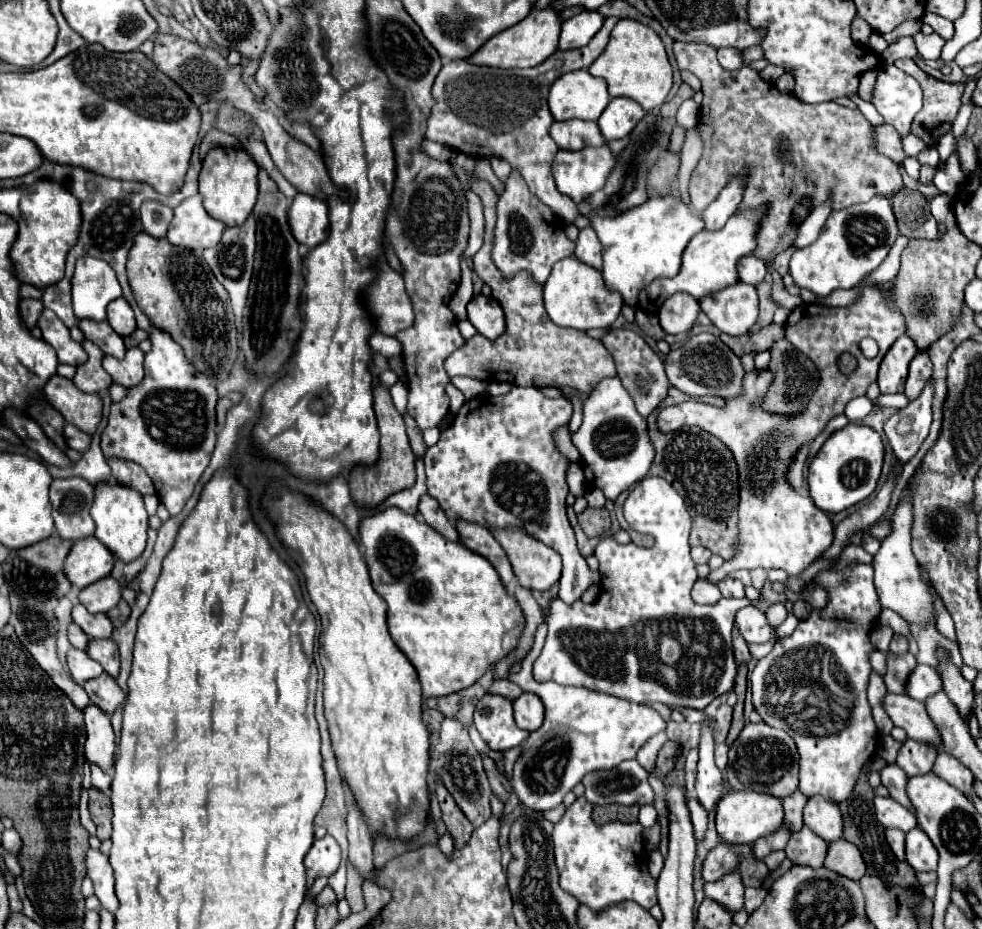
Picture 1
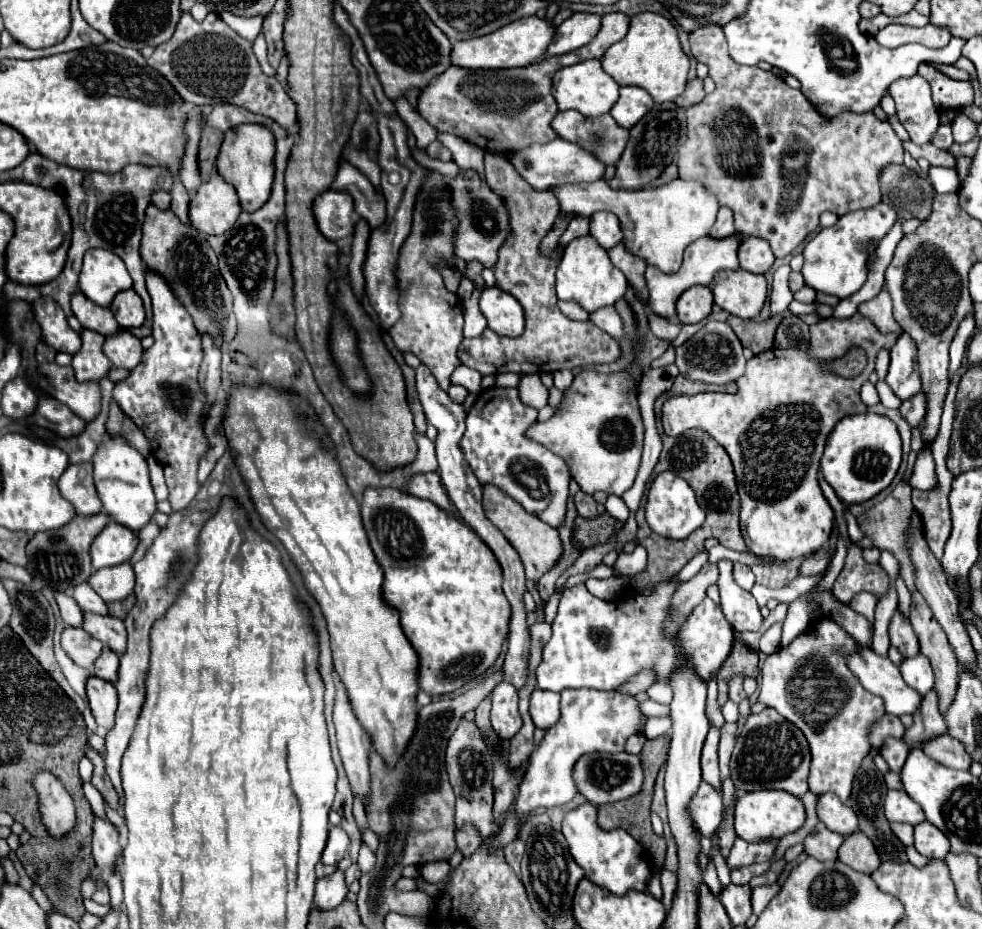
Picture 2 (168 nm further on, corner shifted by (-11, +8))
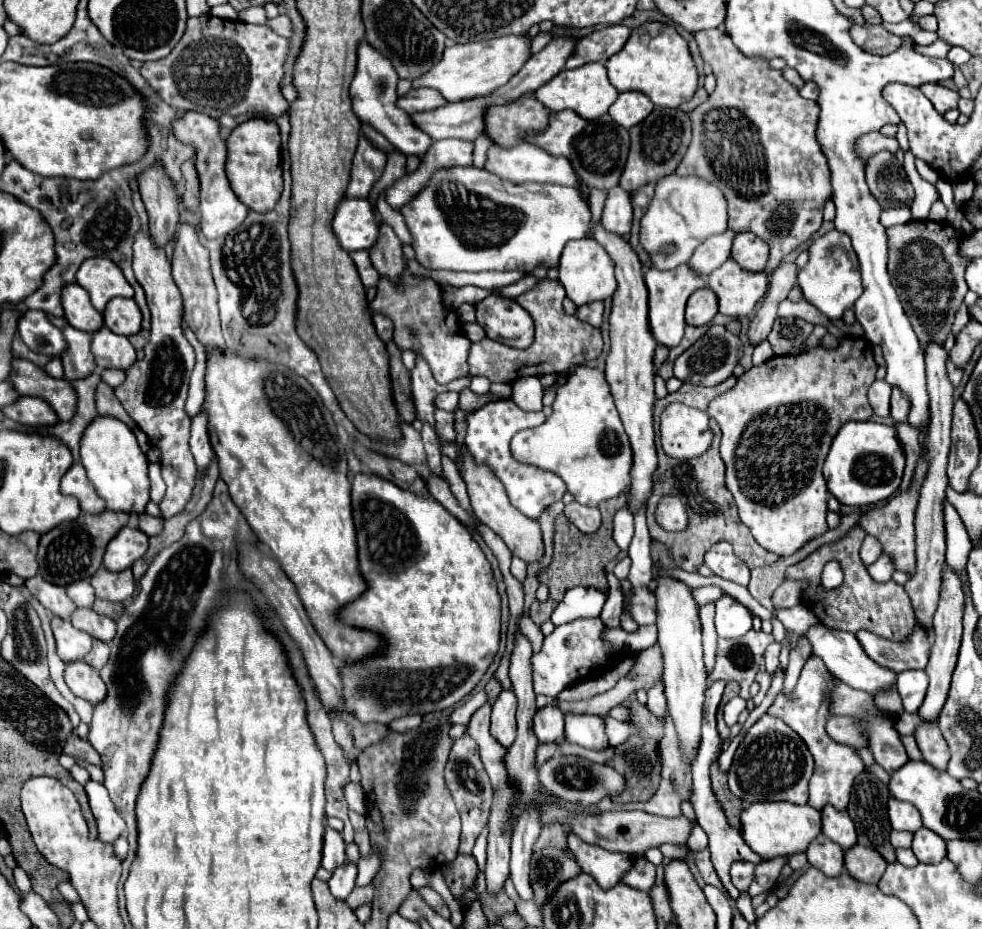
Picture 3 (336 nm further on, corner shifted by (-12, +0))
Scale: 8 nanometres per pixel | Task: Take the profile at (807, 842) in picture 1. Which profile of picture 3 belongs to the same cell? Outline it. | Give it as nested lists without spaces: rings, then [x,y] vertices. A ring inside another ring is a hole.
[[[819,833],[809,843],[805,853],[807,853],[809,863],[829,877],[839,875],[843,869],[843,849],[837,843],[829,841],[829,837],[825,837],[823,833]]]

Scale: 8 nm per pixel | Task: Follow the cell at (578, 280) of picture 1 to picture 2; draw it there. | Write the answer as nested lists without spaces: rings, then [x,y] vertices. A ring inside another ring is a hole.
[[[592,235],[576,237],[566,245],[560,265],[558,265],[558,273],[556,273],[558,299],[562,301],[574,299],[588,313],[592,313],[604,305],[614,305],[618,299],[622,299],[626,293],[626,287],[628,287],[628,281],[624,273],[612,265],[608,251],[596,245],[596,239]]]

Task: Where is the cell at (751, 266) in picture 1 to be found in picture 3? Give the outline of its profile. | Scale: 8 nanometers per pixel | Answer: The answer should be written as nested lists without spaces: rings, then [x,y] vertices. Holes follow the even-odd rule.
[[[737,233],[731,257],[749,273],[761,273],[765,271],[765,265],[769,261],[769,245],[755,237],[753,233]]]

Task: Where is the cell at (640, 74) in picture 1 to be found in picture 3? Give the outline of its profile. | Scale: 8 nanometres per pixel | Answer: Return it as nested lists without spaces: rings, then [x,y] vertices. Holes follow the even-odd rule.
[[[643,23],[641,27],[633,29],[625,47],[613,57],[609,57],[605,67],[609,73],[609,81],[617,91],[637,89],[639,93],[645,93],[657,107],[679,107],[683,101],[689,101],[697,89],[697,69],[689,55],[687,41],[665,23]]]

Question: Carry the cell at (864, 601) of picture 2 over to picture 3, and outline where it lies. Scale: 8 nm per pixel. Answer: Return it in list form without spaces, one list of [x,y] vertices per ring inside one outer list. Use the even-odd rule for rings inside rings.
[[[915,627],[907,643],[893,643],[883,637],[875,637],[875,633],[869,631],[857,631],[857,639],[873,661],[893,669],[895,673],[925,669],[929,659],[929,639],[921,627]]]

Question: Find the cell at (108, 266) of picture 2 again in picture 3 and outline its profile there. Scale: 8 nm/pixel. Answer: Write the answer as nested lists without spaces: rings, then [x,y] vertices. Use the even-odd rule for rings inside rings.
[[[107,257],[87,259],[77,271],[77,283],[87,289],[93,307],[103,313],[113,297],[133,297],[133,287],[121,269]]]

